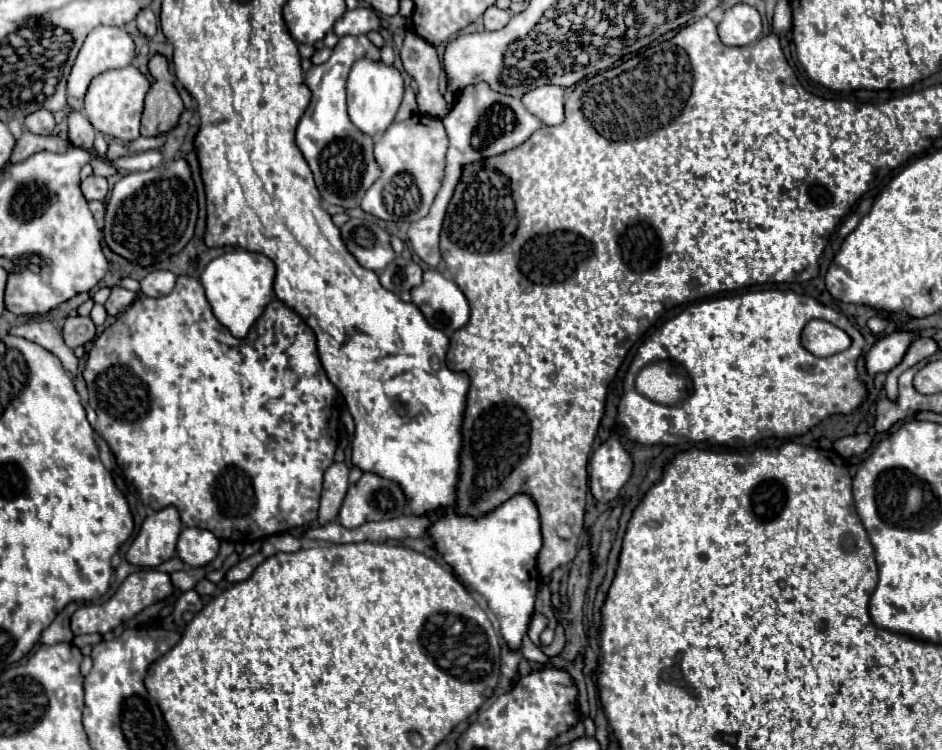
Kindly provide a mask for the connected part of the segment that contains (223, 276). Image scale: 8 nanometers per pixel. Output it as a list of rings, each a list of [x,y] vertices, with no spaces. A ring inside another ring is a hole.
[[[232,251],[210,261],[204,273],[200,275],[212,313],[234,337],[244,339],[258,315],[262,315],[264,307],[274,299],[274,273],[274,263],[266,255],[250,251]]]

